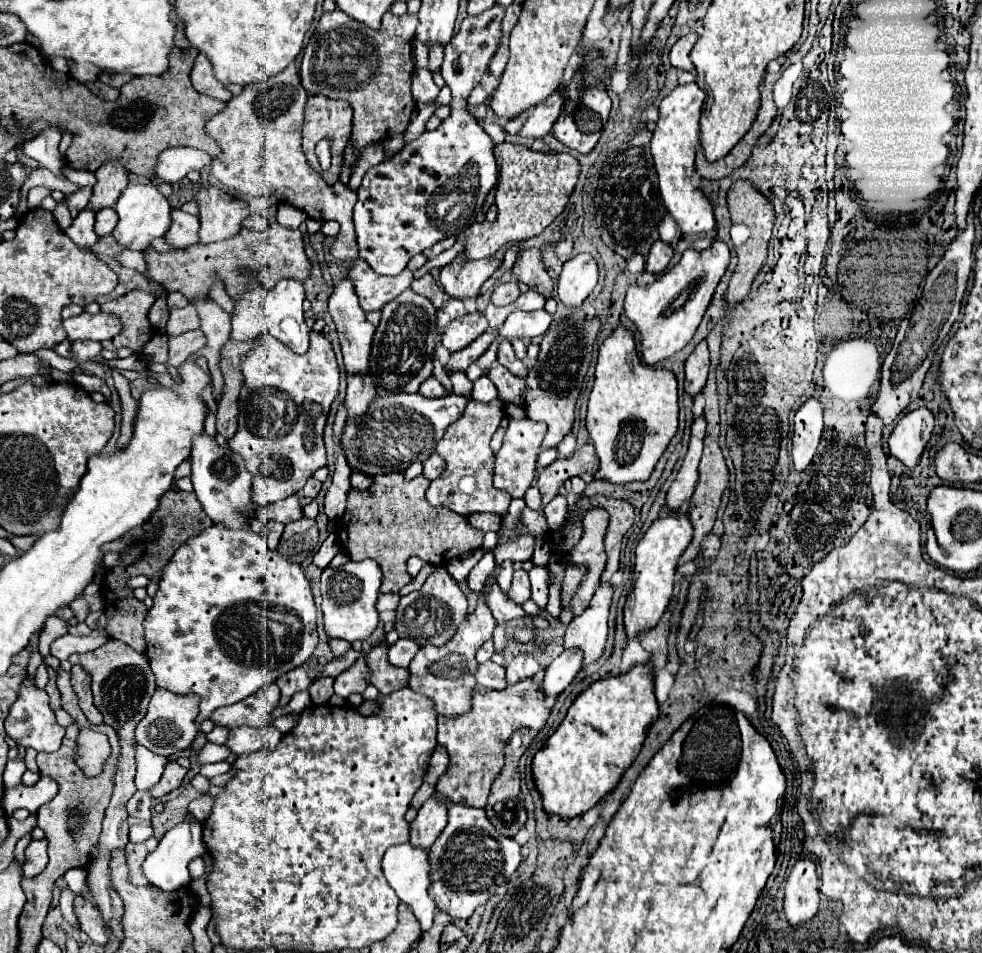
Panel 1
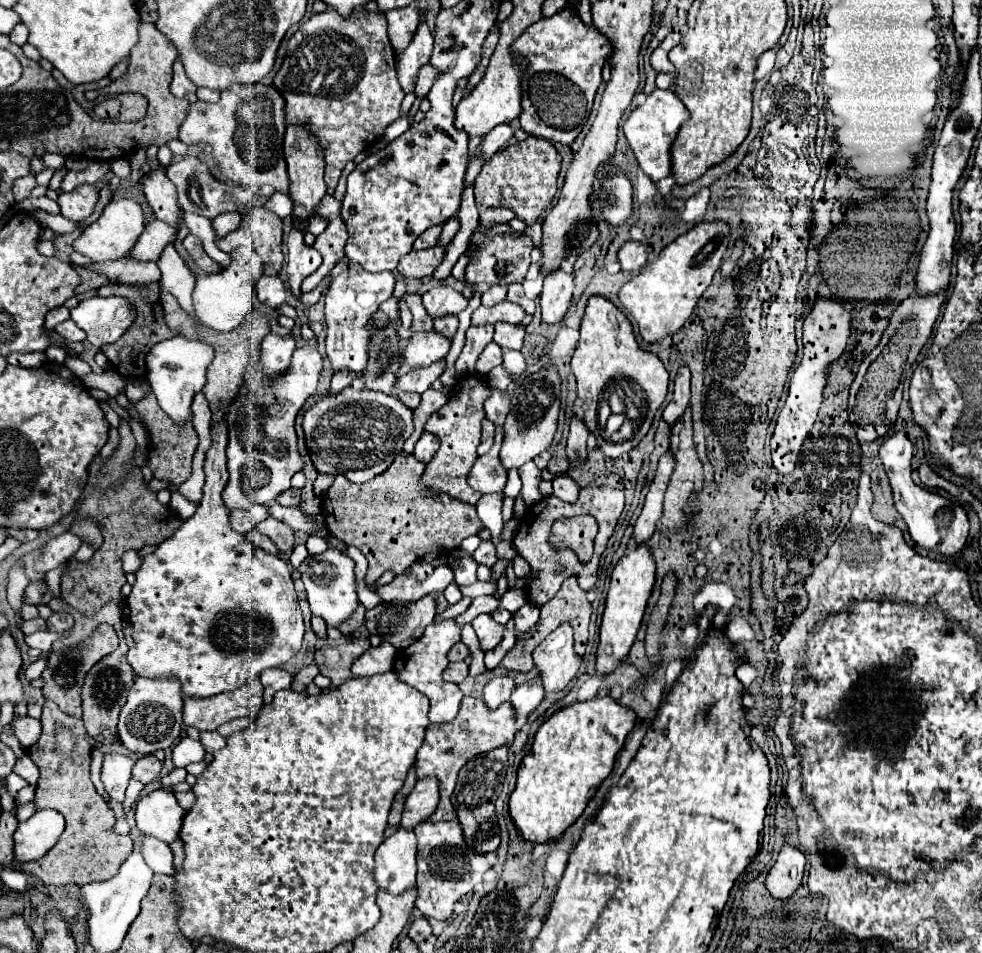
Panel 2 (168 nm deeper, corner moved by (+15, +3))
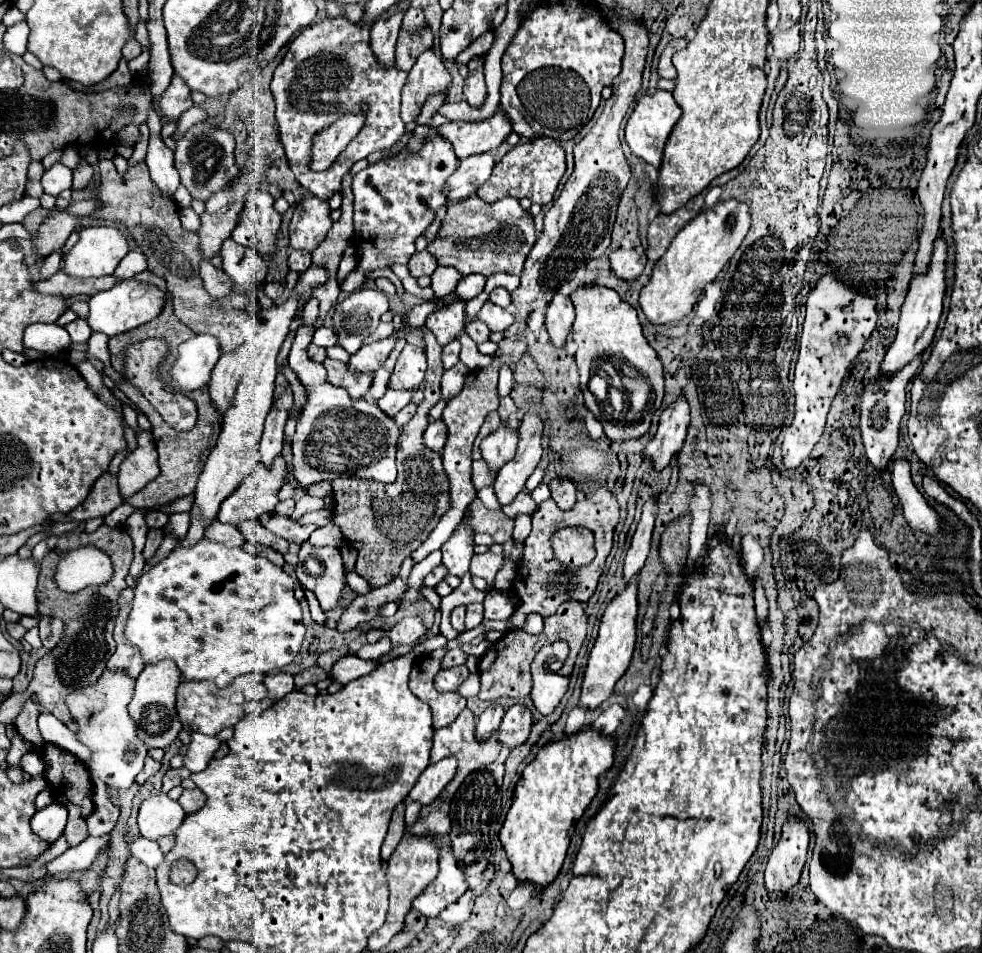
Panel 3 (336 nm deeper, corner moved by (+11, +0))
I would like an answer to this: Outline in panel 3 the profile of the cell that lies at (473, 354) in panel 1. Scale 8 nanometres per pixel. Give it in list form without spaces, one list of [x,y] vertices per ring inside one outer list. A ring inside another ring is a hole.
[[[388,390],[388,392],[376,402],[376,406],[378,406],[384,414],[388,414],[390,418],[394,418],[394,416],[410,402],[412,394],[414,394],[414,390],[400,390],[400,392]]]

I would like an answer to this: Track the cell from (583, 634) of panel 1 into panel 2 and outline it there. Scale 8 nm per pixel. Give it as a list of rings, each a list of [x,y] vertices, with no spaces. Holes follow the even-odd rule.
[[[570,623],[554,629],[532,653],[534,663],[544,679],[546,693],[564,689],[582,665],[582,657],[574,651],[574,631]]]

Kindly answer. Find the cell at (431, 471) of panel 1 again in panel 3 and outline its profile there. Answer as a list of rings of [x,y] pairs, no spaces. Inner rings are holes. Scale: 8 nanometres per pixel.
[[[434,420],[426,432],[424,432],[424,442],[430,450],[436,450],[440,452],[446,444],[446,436],[448,436],[448,430],[446,430],[446,424],[442,420]]]

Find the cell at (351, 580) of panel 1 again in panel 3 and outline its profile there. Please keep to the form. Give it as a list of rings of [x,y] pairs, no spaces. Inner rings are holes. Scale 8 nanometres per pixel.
[[[304,542],[296,564],[298,580],[316,594],[322,610],[332,610],[342,594],[344,562],[340,550],[334,546],[314,546]]]

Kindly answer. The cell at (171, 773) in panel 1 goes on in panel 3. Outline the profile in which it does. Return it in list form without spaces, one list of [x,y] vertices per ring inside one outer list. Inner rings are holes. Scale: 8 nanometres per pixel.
[[[148,756],[146,762],[144,762],[142,772],[136,776],[136,782],[138,782],[138,784],[144,784],[144,782],[146,782],[150,776],[154,776],[158,770],[160,770],[160,762],[156,762],[156,760],[152,760],[152,758]]]

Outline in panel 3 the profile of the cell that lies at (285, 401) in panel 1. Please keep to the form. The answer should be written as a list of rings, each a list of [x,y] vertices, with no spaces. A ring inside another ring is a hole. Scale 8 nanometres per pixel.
[[[282,456],[276,458],[272,470],[264,470],[264,466],[258,464],[256,470],[222,502],[222,510],[216,516],[218,522],[238,524],[272,512],[278,504],[278,490],[284,484],[284,476],[286,464]]]

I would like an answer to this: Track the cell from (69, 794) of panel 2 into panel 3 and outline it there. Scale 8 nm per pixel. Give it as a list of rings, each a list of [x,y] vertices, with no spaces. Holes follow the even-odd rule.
[[[46,744],[44,746],[44,752],[42,752],[42,758],[46,762],[46,778],[50,780],[54,792],[54,800],[60,802],[62,806],[68,808],[68,824],[66,824],[66,838],[70,842],[70,846],[74,844],[80,844],[82,840],[88,838],[88,830],[86,830],[86,818],[92,814],[94,810],[94,804],[92,804],[92,780],[90,780],[90,774],[86,770],[86,766],[72,754],[60,750],[58,746],[52,746],[52,744]]]

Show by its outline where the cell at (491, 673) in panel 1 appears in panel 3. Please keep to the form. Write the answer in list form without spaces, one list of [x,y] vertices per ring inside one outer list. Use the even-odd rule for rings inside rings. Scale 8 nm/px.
[[[454,666],[448,670],[440,670],[434,678],[434,686],[440,692],[452,692],[458,690],[458,686],[468,678],[468,668],[466,666]]]

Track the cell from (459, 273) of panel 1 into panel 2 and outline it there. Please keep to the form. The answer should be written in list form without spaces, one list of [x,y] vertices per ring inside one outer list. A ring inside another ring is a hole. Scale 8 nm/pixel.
[[[438,285],[430,291],[426,291],[422,295],[422,299],[424,299],[424,307],[432,319],[446,315],[446,313],[458,315],[468,305],[468,299],[460,291],[448,287],[448,285]]]

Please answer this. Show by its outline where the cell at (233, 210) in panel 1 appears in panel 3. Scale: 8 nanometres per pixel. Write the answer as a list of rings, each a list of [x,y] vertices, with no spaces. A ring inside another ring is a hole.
[[[206,120],[196,122],[186,130],[186,134],[176,138],[174,162],[180,180],[188,188],[192,198],[200,198],[206,202],[214,192],[222,190],[238,174],[238,166],[234,162],[234,134],[230,130],[212,126]]]

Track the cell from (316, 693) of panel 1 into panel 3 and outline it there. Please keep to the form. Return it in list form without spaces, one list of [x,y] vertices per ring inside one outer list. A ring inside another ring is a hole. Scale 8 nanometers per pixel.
[[[312,666],[312,668],[308,668],[308,670],[304,670],[304,672],[298,672],[298,674],[294,676],[296,690],[300,690],[300,688],[306,686],[306,684],[316,684],[316,682],[320,682],[320,680],[324,680],[324,678],[328,678],[328,674],[326,674],[320,666]]]

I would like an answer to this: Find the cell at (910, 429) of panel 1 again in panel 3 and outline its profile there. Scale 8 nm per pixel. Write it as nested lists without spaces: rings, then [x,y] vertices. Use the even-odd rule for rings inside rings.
[[[896,460],[892,464],[892,482],[904,508],[904,516],[912,526],[912,530],[924,532],[926,536],[938,536],[942,526],[940,516],[928,506],[924,496],[912,484],[910,464],[906,460]]]

